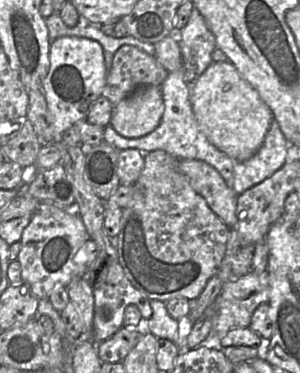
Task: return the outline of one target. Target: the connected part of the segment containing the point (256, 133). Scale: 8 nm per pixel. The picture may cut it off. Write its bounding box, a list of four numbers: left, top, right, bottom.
[190,61,274,161]

